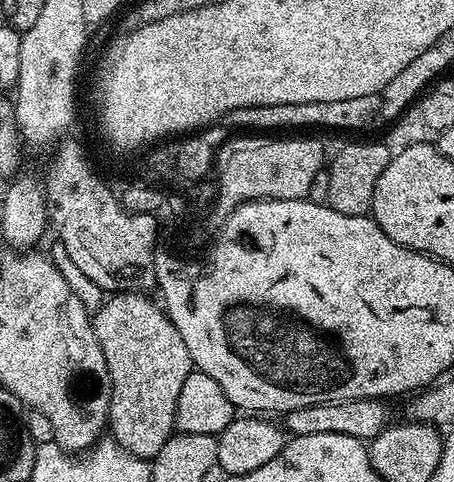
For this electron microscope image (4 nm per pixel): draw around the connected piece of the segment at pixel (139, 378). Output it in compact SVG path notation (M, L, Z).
M125 290L109 295L104 303L95 309L92 329L98 338L98 346L102 346L112 383L107 422L111 439L117 440L127 452L134 454L139 460L151 462L158 450L162 450L162 446L166 446L168 439L174 435L178 394L182 394L182 386L194 370L194 365L190 350L186 350L186 342L182 342L182 334L178 334L163 307L155 299L152 301L150 297L132 291Z

